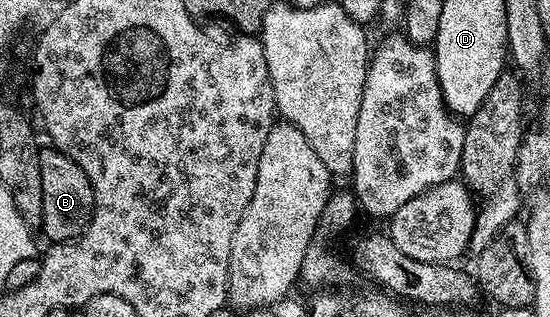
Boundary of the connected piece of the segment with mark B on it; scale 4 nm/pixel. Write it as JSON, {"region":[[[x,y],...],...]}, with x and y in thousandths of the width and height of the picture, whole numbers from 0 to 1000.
{"region":[[[82,461],[73,470],[71,533],[78,593],[78,675],[73,729],[82,732],[84,760],[89,763],[138,757],[142,744],[153,735],[169,685],[169,603],[158,549],[151,549],[147,527],[129,498],[122,498],[122,486],[115,486],[105,467],[95,461]]]}

